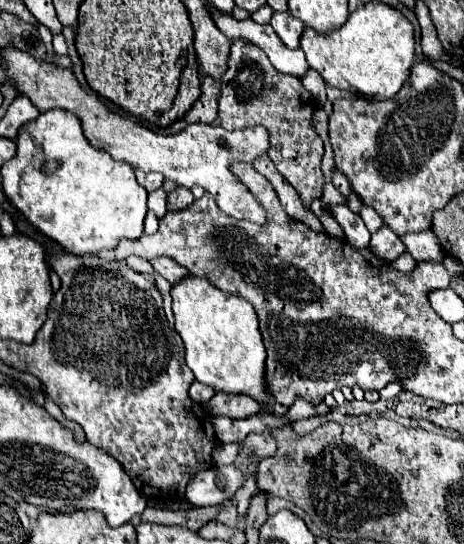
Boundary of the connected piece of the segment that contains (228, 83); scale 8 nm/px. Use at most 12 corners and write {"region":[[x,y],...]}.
{"region":[[233,41],[219,125],[263,125],[267,155],[305,207],[323,139],[301,79]]}

